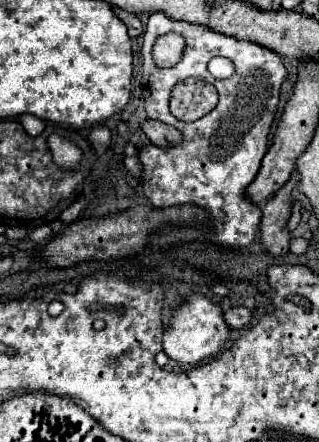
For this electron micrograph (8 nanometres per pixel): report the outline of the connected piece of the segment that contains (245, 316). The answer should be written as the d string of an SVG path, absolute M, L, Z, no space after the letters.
M243 306L232 307L224 312L224 320L226 320L226 324L232 330L240 330L240 328L244 328L244 326L250 324L252 314L250 314L250 310L246 310Z

